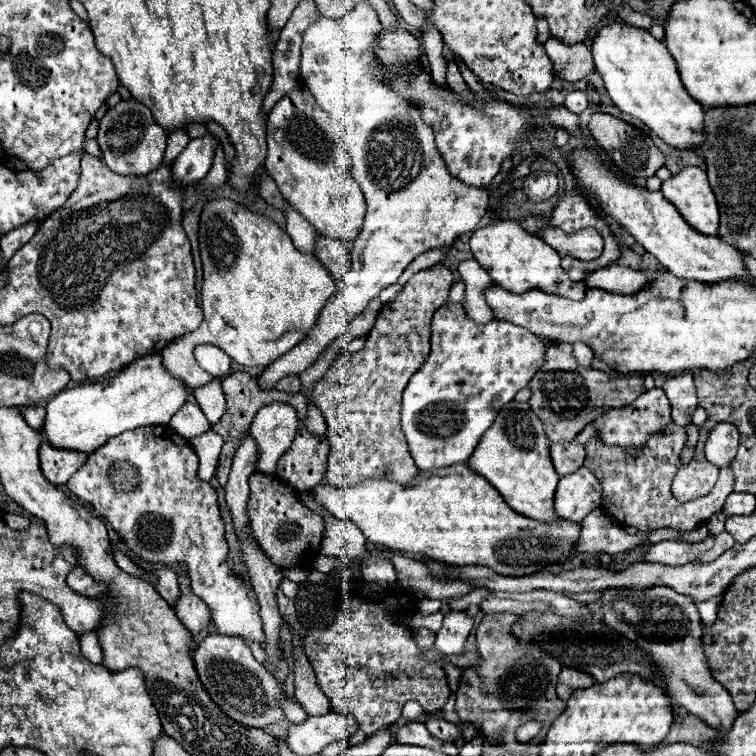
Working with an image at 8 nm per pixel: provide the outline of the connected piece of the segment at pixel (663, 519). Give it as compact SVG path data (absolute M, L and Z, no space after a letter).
M668 425L662 433L652 437L648 445L640 451L622 451L616 447L600 445L598 439L588 441L584 467L590 469L598 481L602 483L602 509L614 517L620 525L630 525L640 531L674 527L680 531L690 531L698 525L704 525L714 513L718 513L732 493L732 483L724 483L724 493L712 493L708 497L698 497L692 501L678 501L674 499L670 485L678 471L680 453L686 441L686 431L680 425Z

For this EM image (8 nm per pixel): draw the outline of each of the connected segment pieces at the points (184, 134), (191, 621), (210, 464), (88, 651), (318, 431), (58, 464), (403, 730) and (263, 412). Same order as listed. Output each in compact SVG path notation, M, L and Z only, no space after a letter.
M176 129L172 131L170 139L168 139L168 147L166 147L166 155L164 155L164 163L170 163L176 159L176 155L186 147L186 143L190 141L188 131L186 129Z
M180 573L178 575L178 581L180 581L180 591L182 591L182 597L180 601L176 603L174 611L178 615L178 619L182 621L182 625L192 631L192 633L200 633L208 623L210 623L210 611L206 607L206 603L196 597L190 589L190 579L186 573Z
M208 431L206 435L190 441L190 445L200 459L200 469L198 469L200 479L210 481L216 467L218 467L218 457L220 457L220 451L222 451L222 437L216 435L214 431Z
M82 633L80 635L80 649L82 653L92 661L92 663L100 663L102 661L102 649L98 643L98 637L94 633Z
M308 403L308 413L306 413L306 429L308 429L312 435L324 435L324 431L326 431L324 417L322 417L320 409L316 409L316 407L314 407L314 403Z
M44 441L40 447L40 469L52 485L66 485L68 479L84 465L84 461L86 453L56 449L54 445L48 445L48 441Z
M410 721L408 725L400 727L394 741L396 743L406 743L406 745L422 745L422 737L428 737L426 725L422 721Z
M274 401L256 413L250 431L260 449L258 471L268 475L276 471L276 461L292 445L298 433L298 425L300 417L288 403Z

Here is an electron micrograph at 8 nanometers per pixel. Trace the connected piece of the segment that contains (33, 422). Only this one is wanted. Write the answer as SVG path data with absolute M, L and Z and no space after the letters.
M42 405L24 407L24 409L22 409L22 415L24 415L24 419L28 421L28 425L30 425L36 433L42 433L42 427L44 427L44 415L46 415L46 409L44 409Z

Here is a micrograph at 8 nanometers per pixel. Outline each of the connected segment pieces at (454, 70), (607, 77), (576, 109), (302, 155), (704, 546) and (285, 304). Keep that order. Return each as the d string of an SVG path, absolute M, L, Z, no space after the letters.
M446 59L446 81L448 81L450 89L458 91L458 93L464 97L464 101L467 103L472 103L472 101L474 101L474 97L469 94L470 89L468 85L464 83L464 79L462 79L462 75L460 75L458 65L456 65L454 61L450 61L450 59Z
M614 19L598 29L590 53L596 73L602 77L610 99L620 111L640 119L672 147L690 149L702 145L704 107L686 93L672 55L662 41L650 35L650 31Z
M570 91L570 93L566 95L564 107L570 109L572 113L580 115L580 113L588 107L588 97L586 97L586 93L582 93L582 91Z
M298 85L294 91L284 95L268 115L268 157L264 167L276 181L282 197L292 203L318 233L342 241L354 241L360 233L366 201L350 175L350 155L336 149L334 141L322 139L322 129L314 125L314 119L318 117L324 117L322 109L304 85Z
M708 535L708 539L700 543L682 543L682 541L660 541L650 547L644 561L662 563L662 565L684 565L694 559L698 559L702 553L712 549L714 535Z
M220 197L204 205L204 211L200 215L198 239L204 267L204 285L200 295L204 321L196 331L178 337L162 351L166 369L170 373L176 373L176 377L180 377L182 381L186 381L190 389L204 387L213 379L208 373L202 373L192 365L192 353L196 345L212 343L226 351L232 361L244 365L246 369L268 367L280 355L298 345L302 337L306 337L308 329L314 327L320 311L336 291L334 277L324 269L324 265L314 255L298 251L288 233L282 231L272 219L232 199Z

